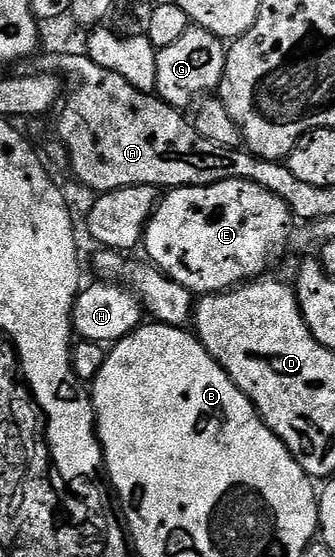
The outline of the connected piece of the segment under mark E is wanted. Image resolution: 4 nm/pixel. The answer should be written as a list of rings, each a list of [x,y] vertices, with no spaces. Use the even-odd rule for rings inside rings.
[[[229,179],[228,181],[213,183],[212,185],[183,185],[179,189],[172,189],[164,192],[162,196],[160,196],[159,203],[155,206],[155,213],[149,219],[147,229],[143,233],[141,245],[142,248],[147,248],[145,257],[150,264],[162,271],[166,277],[171,278],[171,280],[177,283],[181,283],[181,287],[190,289],[192,294],[210,295],[213,293],[225,293],[238,286],[262,278],[264,274],[266,274],[263,272],[265,272],[274,261],[282,259],[283,252],[287,249],[287,240],[291,237],[291,221],[293,222],[293,214],[290,207],[286,205],[280,197],[273,195],[271,191],[252,181]]]

